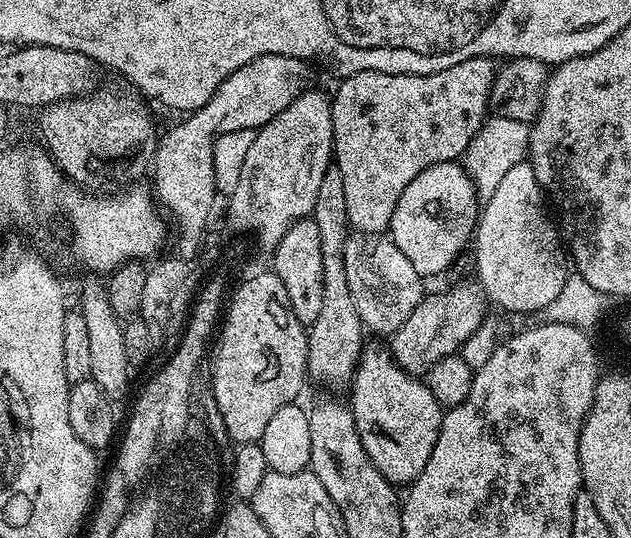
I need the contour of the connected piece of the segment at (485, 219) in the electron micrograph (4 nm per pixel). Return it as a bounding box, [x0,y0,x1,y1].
[472,161,568,315]

